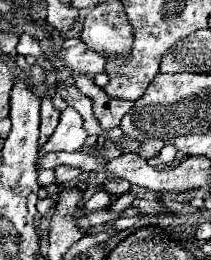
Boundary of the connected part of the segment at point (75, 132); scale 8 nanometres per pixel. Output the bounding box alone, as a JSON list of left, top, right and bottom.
[39,107,87,157]

